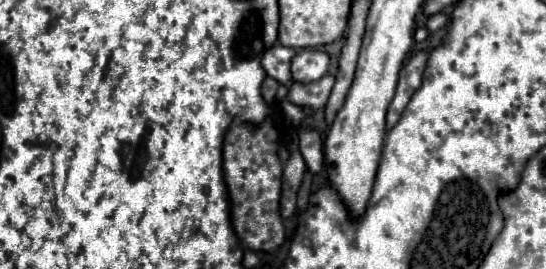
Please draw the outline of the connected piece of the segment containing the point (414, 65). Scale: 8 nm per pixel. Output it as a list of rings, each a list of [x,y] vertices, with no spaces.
[[[417,52],[413,58],[409,58],[409,62],[401,68],[399,72],[399,84],[397,84],[397,92],[395,98],[389,104],[389,112],[387,112],[387,128],[393,128],[401,116],[401,112],[405,110],[409,98],[413,96],[413,92],[421,86],[423,80],[423,70],[427,64],[427,52]]]

